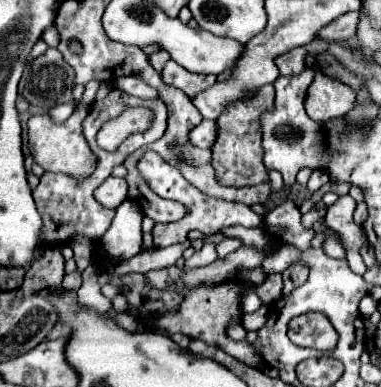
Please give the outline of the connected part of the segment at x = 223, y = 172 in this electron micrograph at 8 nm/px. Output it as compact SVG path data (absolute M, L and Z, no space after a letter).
M272 84L258 89L257 94L245 102L234 102L227 106L216 120L217 138L212 146L212 158L217 178L225 186L255 186L267 180L263 166L263 148L259 134L259 118L265 110L273 110L275 90Z

